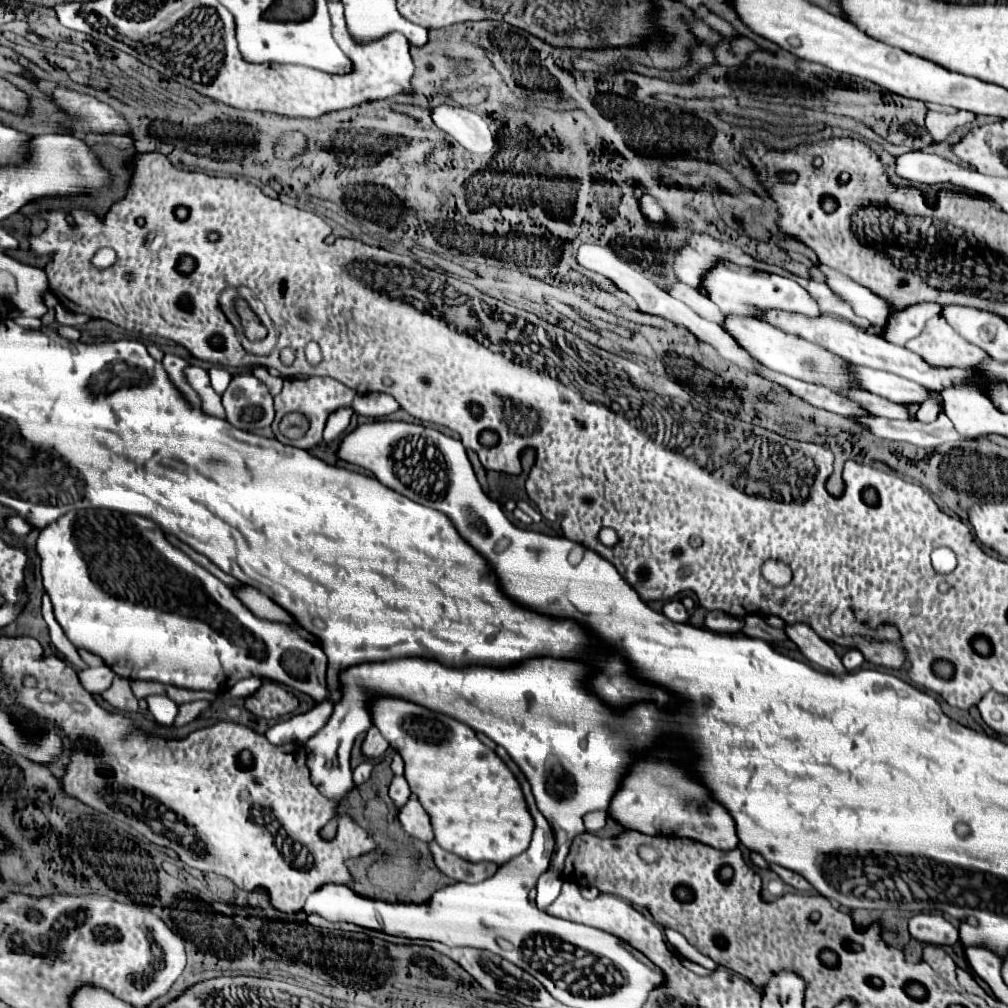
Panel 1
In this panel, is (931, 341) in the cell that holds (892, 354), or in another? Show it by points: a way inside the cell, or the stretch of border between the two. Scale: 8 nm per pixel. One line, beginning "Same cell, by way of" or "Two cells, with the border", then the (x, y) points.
Two cells, with the border (906, 346), (910, 351), (913, 351), (914, 353), (921, 355), (922, 359), (930, 363), (931, 366), (961, 368), (977, 367)

